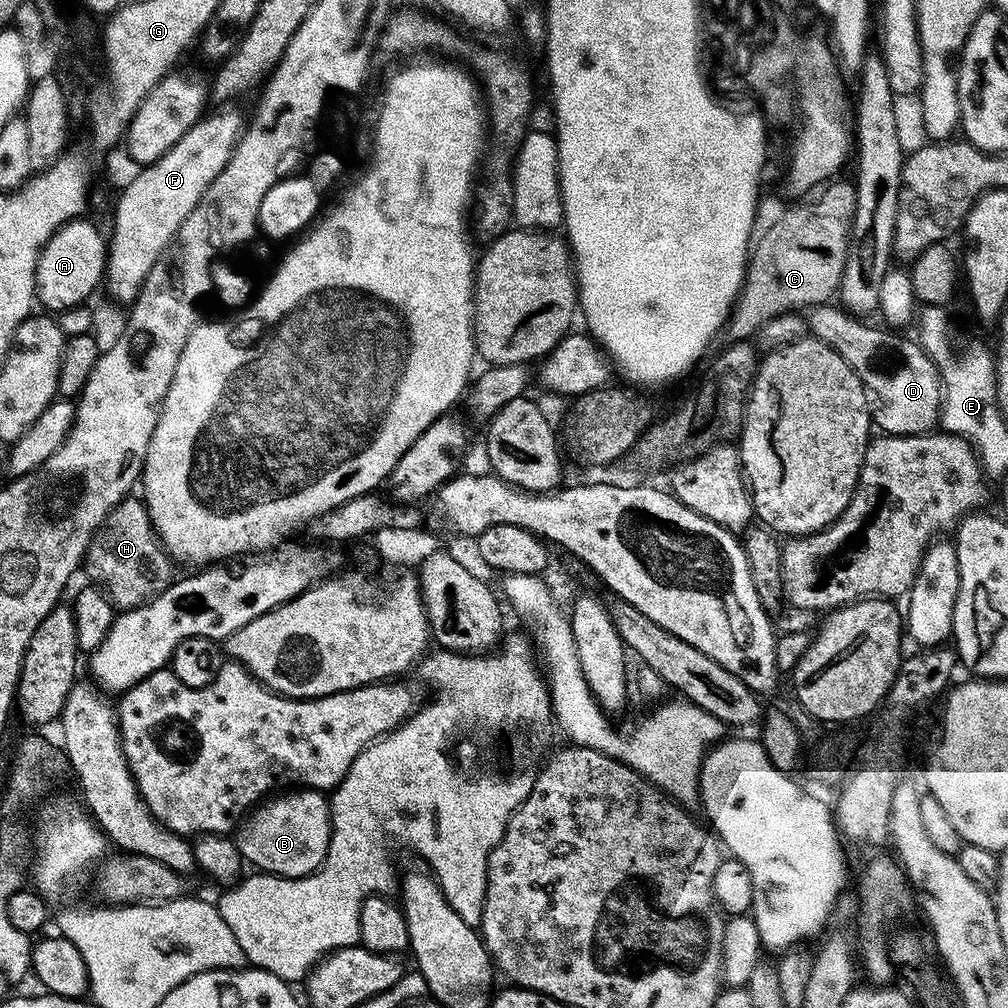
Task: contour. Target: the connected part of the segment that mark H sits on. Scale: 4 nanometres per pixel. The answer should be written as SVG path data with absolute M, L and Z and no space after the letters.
M132 494L125 496L124 500L109 510L104 523L92 535L92 541L82 561L83 567L85 569L88 567L88 576L92 579L89 581L103 589L108 599L120 610L137 608L145 604L147 600L153 600L159 592L166 590L174 580L174 575L172 576L174 561L168 555L164 545L160 543L160 537L153 531L152 520L148 517L148 508L143 499L136 497L135 500L134 497L135 495Z

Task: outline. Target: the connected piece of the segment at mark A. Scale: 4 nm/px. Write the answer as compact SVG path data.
M77 218L75 220L70 220L68 223L63 224L60 228L56 230L56 233L44 244L44 249L40 252L39 258L36 260L36 299L38 301L39 307L44 307L41 309L47 310L52 314L59 314L66 311L68 308L76 308L85 303L88 295L95 290L96 287L101 287L102 281L106 276L106 265L108 263L108 246L106 243L106 236L99 232L94 225L88 221L88 218Z

